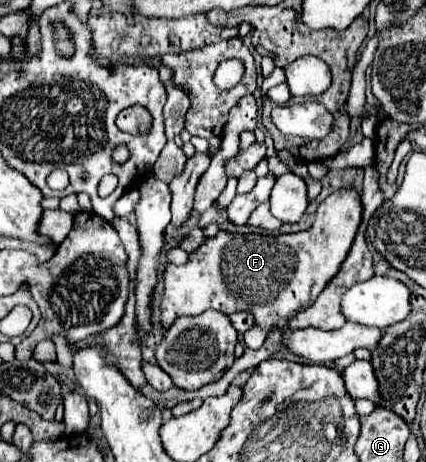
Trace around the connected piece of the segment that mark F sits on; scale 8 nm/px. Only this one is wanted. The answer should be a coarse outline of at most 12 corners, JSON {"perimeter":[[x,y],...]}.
{"perimeter":[[328,195],[308,231],[218,231],[164,273],[162,325],[250,311],[248,349],[316,301],[362,221]]}

